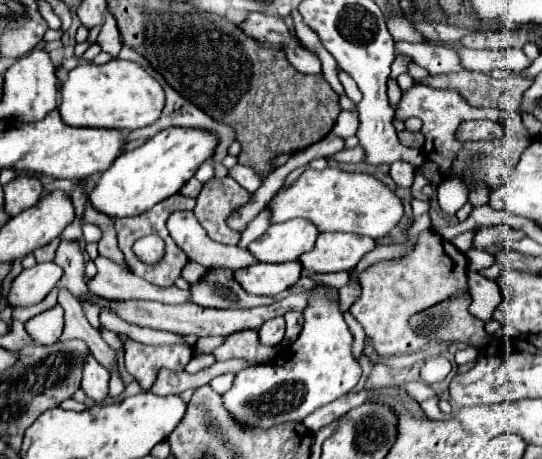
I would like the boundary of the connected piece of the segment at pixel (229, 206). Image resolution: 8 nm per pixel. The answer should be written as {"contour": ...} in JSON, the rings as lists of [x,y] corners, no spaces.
{"contour":[[[212,178],[204,184],[198,202],[194,206],[194,216],[198,218],[200,226],[208,232],[214,242],[220,244],[238,244],[242,232],[230,230],[226,220],[232,212],[248,204],[252,194],[244,190],[234,178]]]}

